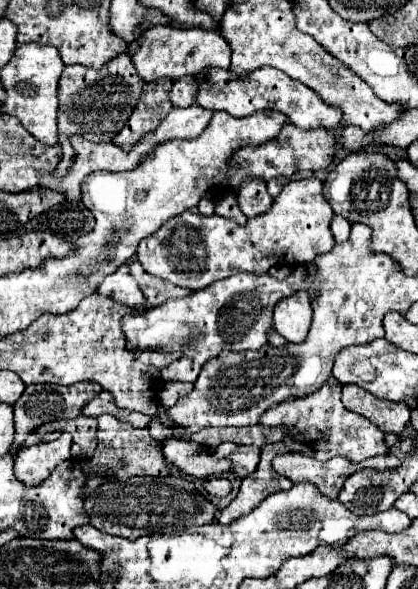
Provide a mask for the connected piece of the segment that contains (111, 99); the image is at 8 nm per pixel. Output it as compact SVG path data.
M129 51L113 57L99 71L85 71L83 65L67 65L58 87L58 142L61 144L63 157L55 171L63 173L65 169L69 169L69 161L73 161L69 133L77 133L89 141L111 141L131 117L143 93L143 85L145 81L137 75Z

